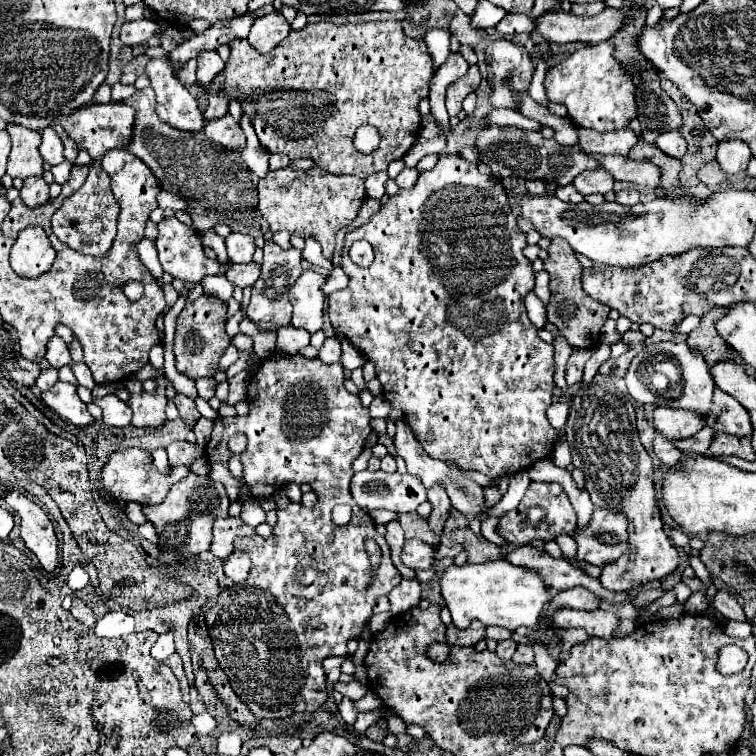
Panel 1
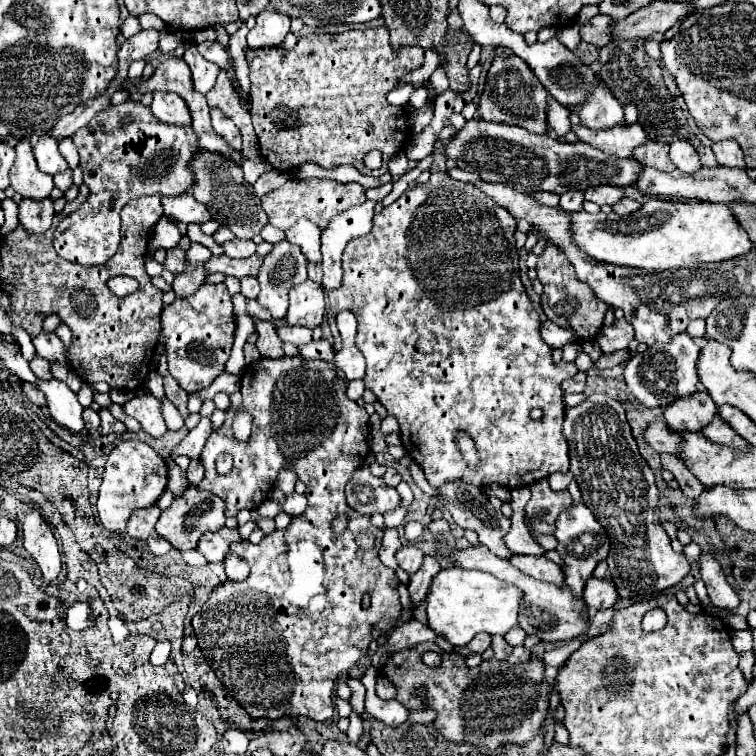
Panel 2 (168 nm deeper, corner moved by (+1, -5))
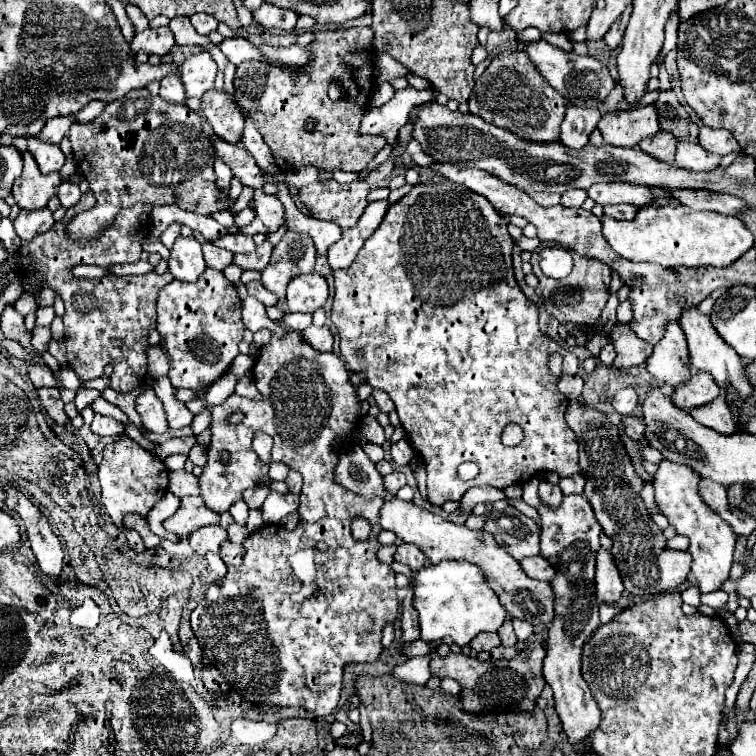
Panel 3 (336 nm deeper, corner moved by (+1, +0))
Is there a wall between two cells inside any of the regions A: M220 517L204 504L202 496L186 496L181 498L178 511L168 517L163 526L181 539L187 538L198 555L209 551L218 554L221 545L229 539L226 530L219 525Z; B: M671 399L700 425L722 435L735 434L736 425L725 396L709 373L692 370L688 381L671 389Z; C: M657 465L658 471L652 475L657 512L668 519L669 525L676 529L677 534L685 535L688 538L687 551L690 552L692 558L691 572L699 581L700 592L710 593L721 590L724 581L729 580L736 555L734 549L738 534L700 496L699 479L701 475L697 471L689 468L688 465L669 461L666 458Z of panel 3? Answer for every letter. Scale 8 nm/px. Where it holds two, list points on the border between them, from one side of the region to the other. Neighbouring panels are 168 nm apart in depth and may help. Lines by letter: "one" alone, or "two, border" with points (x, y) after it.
A: two, border (218, 524), (200, 526), (187, 537)
B: two, border (721, 394), (707, 403), (700, 404), (688, 411)
C: one

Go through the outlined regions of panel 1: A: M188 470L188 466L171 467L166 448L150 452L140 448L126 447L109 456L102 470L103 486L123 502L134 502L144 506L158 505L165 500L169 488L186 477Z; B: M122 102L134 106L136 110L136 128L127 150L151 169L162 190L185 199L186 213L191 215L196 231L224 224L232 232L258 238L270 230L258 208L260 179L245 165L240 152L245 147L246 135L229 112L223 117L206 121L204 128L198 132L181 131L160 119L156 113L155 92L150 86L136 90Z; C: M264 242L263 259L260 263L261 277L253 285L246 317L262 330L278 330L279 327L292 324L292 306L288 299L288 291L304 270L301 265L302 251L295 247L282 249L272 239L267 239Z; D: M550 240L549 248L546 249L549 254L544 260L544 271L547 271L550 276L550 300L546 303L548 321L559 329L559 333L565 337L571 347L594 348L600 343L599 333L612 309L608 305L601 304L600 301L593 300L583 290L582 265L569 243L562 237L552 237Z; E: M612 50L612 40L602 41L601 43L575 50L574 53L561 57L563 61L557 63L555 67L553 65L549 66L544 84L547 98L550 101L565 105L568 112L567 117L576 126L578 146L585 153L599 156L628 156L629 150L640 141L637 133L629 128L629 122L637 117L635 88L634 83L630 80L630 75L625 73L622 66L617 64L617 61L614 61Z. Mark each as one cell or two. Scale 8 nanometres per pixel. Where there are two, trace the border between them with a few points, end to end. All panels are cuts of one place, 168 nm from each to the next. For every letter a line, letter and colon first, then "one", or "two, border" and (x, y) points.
A: two, border (150, 452), (152, 464), (158, 470), (168, 474), (172, 467)
B: two, border (203, 129), (203, 132), (215, 143), (239, 151)
C: one
D: one
E: two, border (628, 126), (608, 131), (598, 131), (584, 126), (576, 127)

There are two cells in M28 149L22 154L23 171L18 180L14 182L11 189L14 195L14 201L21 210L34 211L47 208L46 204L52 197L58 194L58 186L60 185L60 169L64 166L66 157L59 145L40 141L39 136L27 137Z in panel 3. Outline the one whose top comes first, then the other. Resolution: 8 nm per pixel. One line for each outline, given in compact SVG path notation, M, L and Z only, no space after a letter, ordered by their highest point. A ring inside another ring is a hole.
M39 136L27 137L27 140L28 149L26 152L32 155L33 160L36 161L37 168L40 169L43 175L60 172L66 157L60 150L59 145L40 141Z
M24 152L22 158L22 174L11 189L15 204L24 211L45 209L50 199L58 194L60 175L58 172L43 175L30 153Z

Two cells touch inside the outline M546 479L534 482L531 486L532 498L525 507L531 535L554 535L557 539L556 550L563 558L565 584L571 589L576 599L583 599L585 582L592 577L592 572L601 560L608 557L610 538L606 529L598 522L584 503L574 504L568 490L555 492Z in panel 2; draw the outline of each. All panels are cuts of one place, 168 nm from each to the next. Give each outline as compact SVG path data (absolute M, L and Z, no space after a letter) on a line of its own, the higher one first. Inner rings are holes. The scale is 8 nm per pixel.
M546 479L534 482L531 486L532 498L525 507L531 535L553 535L556 520L562 511L574 505L568 490L555 492Z
M577 503L565 509L560 513L556 520L557 539L556 550L563 558L563 572L565 575L565 584L571 589L576 599L583 599L583 590L585 582L592 577L592 572L601 560L608 557L610 552L610 538L606 529L598 522L596 516L592 514L584 503Z

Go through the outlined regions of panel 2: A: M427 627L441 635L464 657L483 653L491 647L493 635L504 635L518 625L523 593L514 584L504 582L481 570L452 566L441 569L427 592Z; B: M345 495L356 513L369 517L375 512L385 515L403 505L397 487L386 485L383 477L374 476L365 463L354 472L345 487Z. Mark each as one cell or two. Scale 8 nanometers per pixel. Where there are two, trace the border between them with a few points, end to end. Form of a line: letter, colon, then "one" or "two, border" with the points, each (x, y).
A: two, border (492, 635), (485, 631), (479, 631), (465, 645), (455, 647)
B: one

